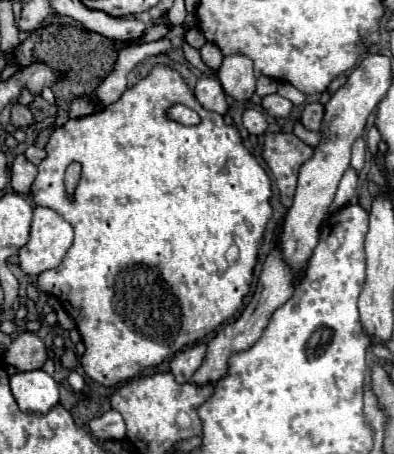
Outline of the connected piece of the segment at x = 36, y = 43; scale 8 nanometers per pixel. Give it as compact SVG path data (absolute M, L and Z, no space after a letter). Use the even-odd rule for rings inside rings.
M58 23L40 27L32 31L18 47L16 47L16 65L26 67L32 63L48 63L60 79L52 85L56 105L58 105L58 115L66 115L68 107L74 97L78 95L92 95L98 83L114 69L116 61L116 49L112 47L112 41L102 39L98 33L84 33L74 27L60 27Z

